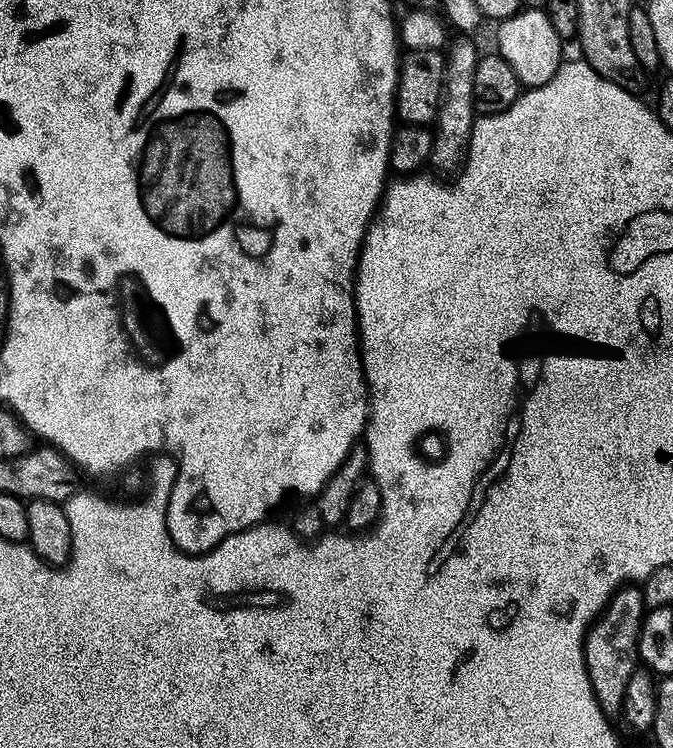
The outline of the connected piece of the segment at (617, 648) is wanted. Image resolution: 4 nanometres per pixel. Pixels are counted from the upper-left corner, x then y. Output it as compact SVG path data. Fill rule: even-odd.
M629 582L617 588L584 636L584 665L590 678L592 696L609 718L620 716L622 698L626 698L626 682L638 667L638 634L645 611L643 587Z

